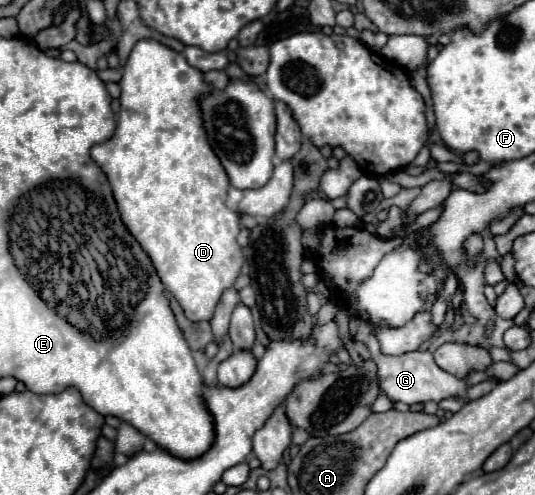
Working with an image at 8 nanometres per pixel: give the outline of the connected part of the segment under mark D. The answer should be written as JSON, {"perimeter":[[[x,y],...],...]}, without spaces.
{"perimeter":[[[142,39],[134,45],[120,79],[122,111],[118,115],[116,133],[110,141],[94,145],[90,155],[110,179],[114,199],[128,231],[142,243],[150,255],[164,287],[176,297],[190,321],[212,319],[214,307],[226,287],[232,287],[244,263],[242,249],[236,241],[240,231],[240,215],[226,207],[228,175],[214,155],[200,109],[200,97],[212,91],[204,81],[204,73],[190,67],[182,53],[154,41]]]}

